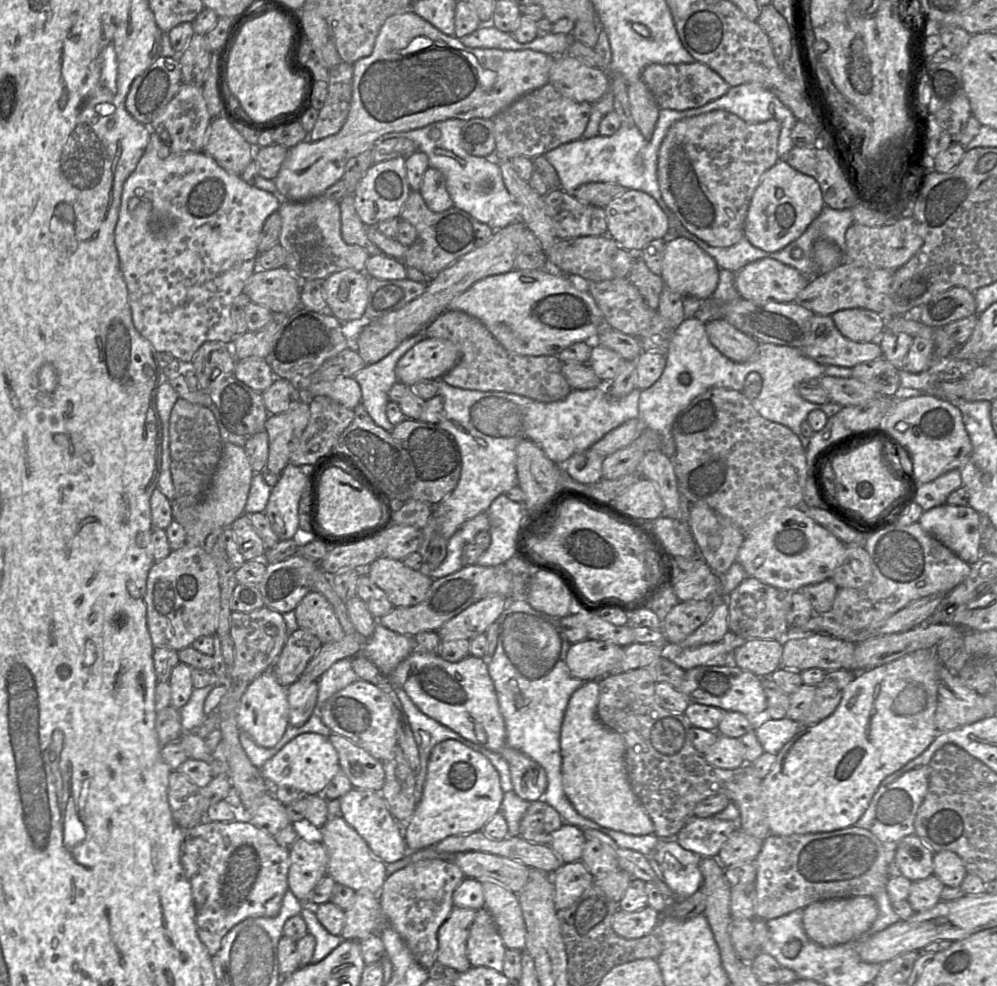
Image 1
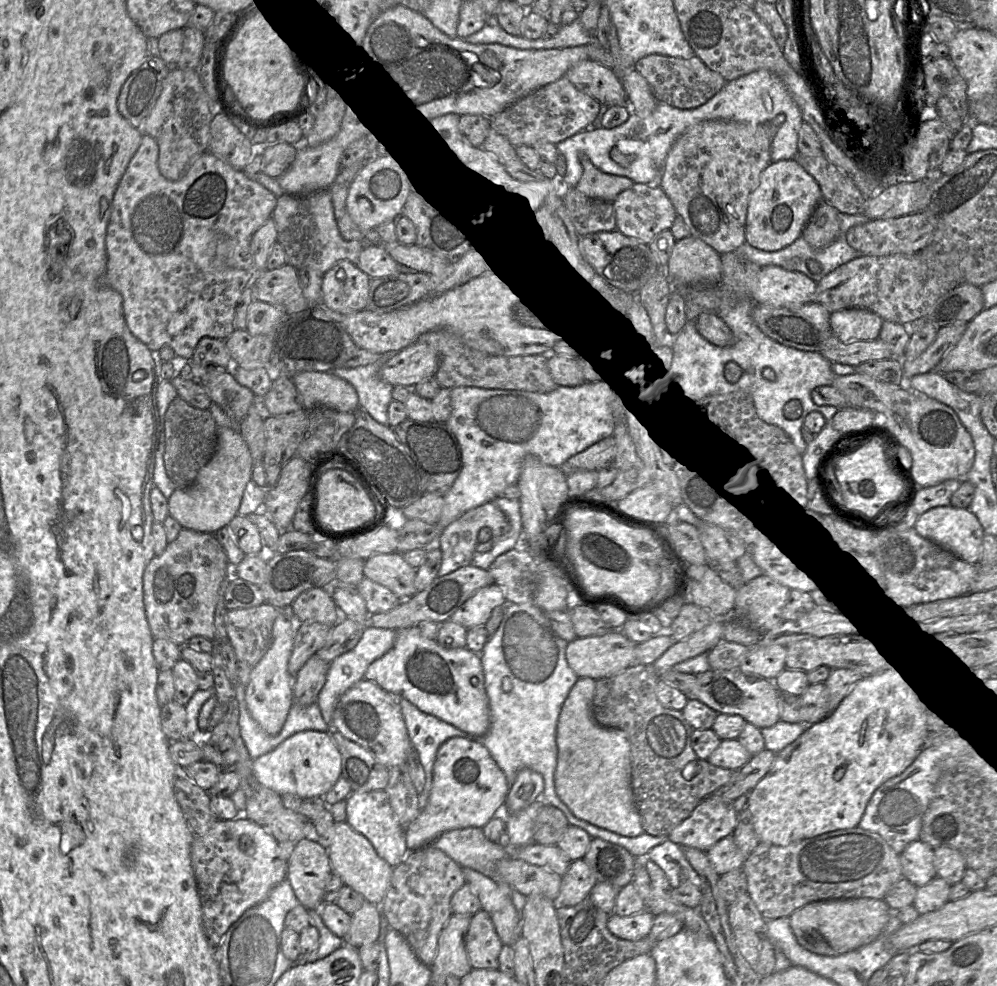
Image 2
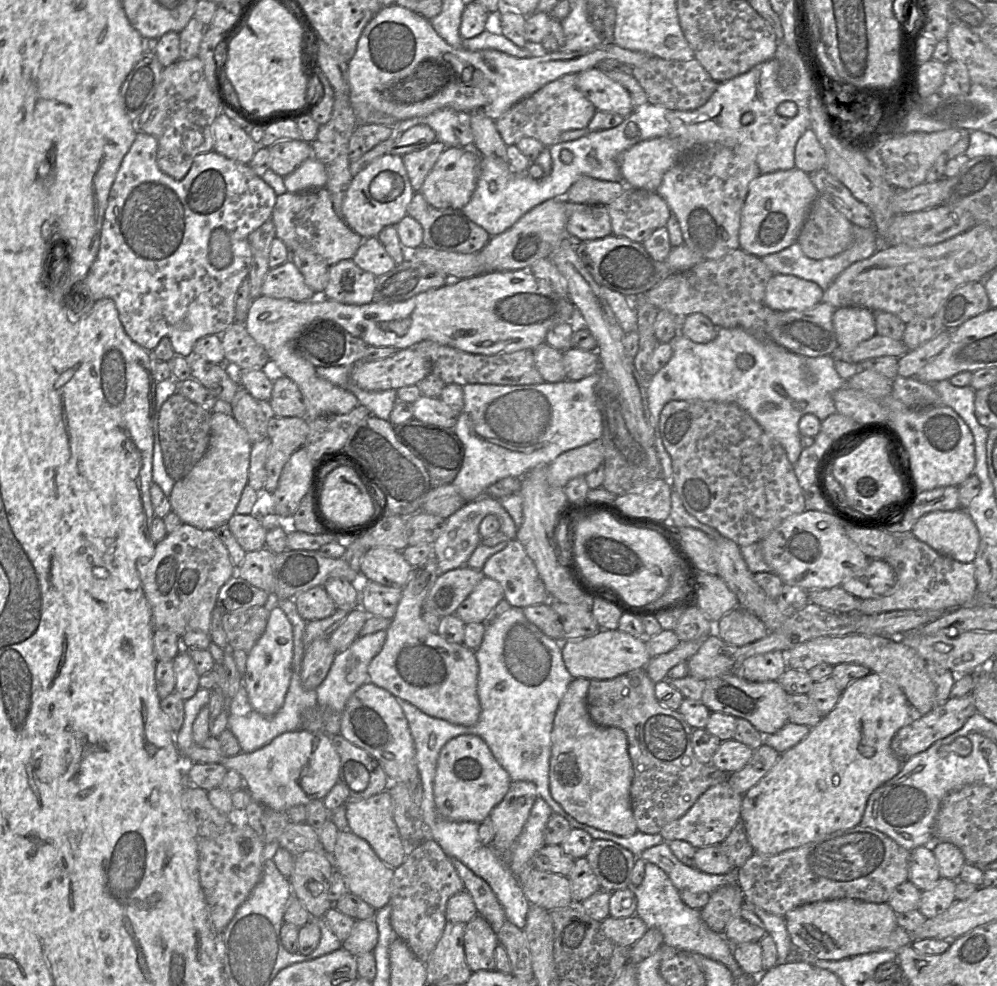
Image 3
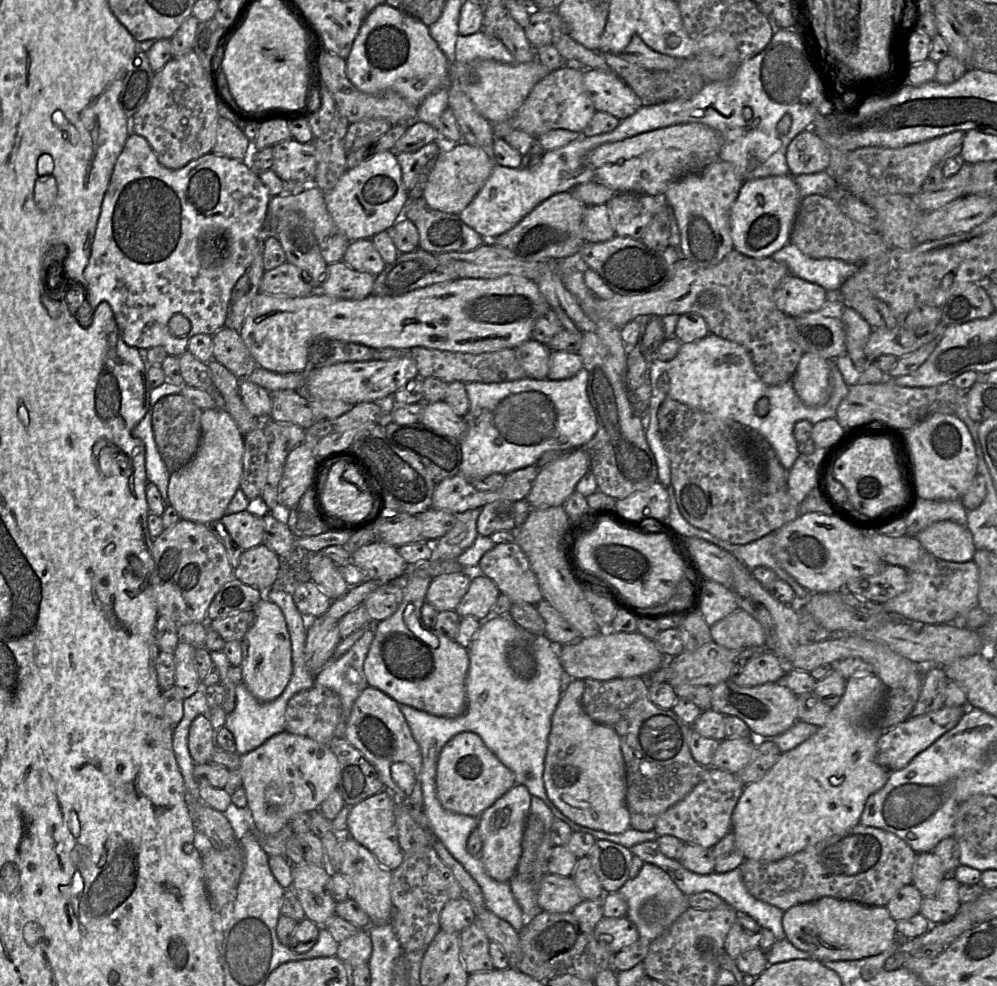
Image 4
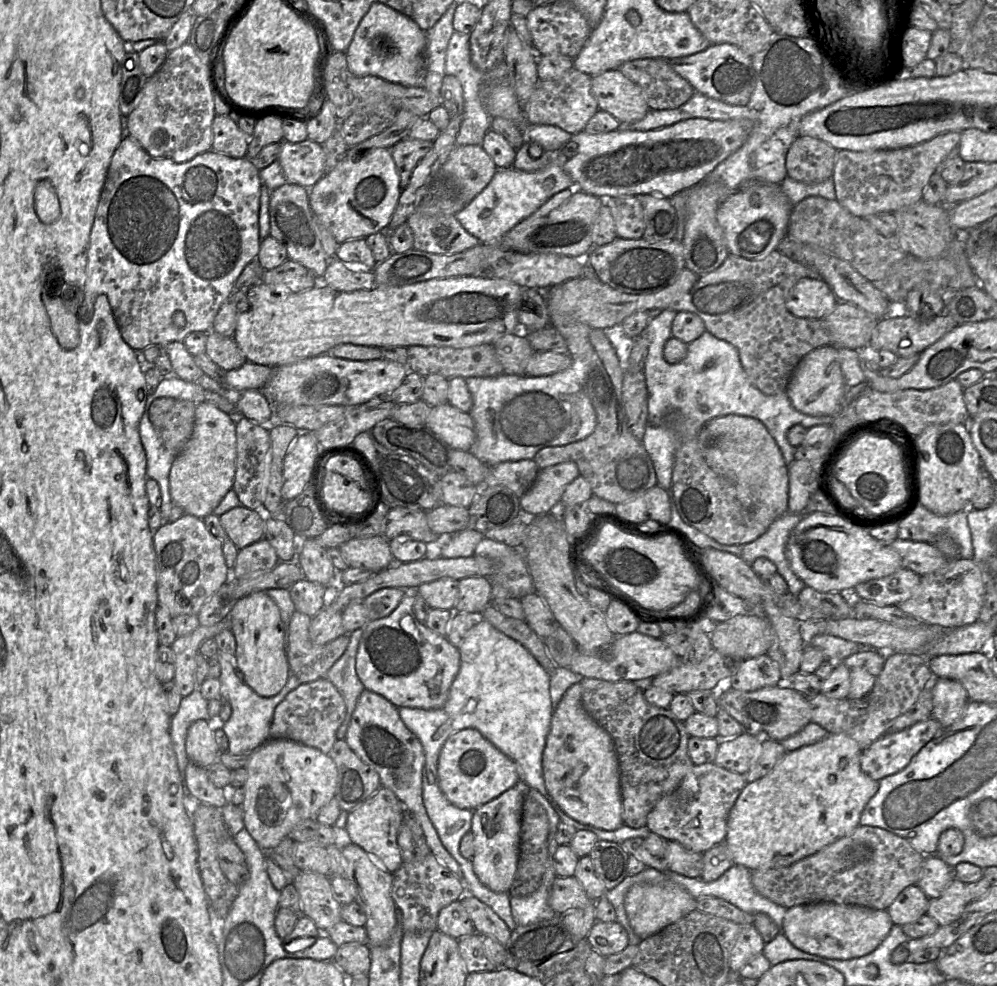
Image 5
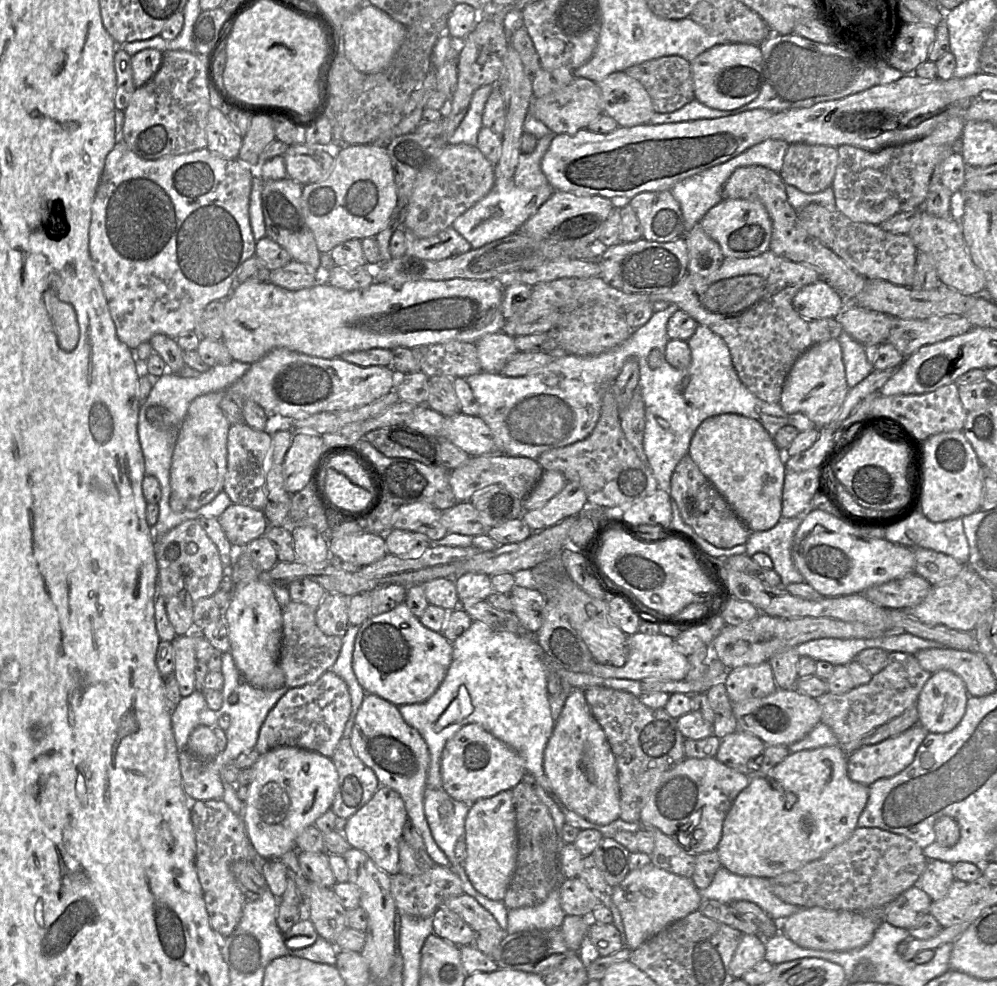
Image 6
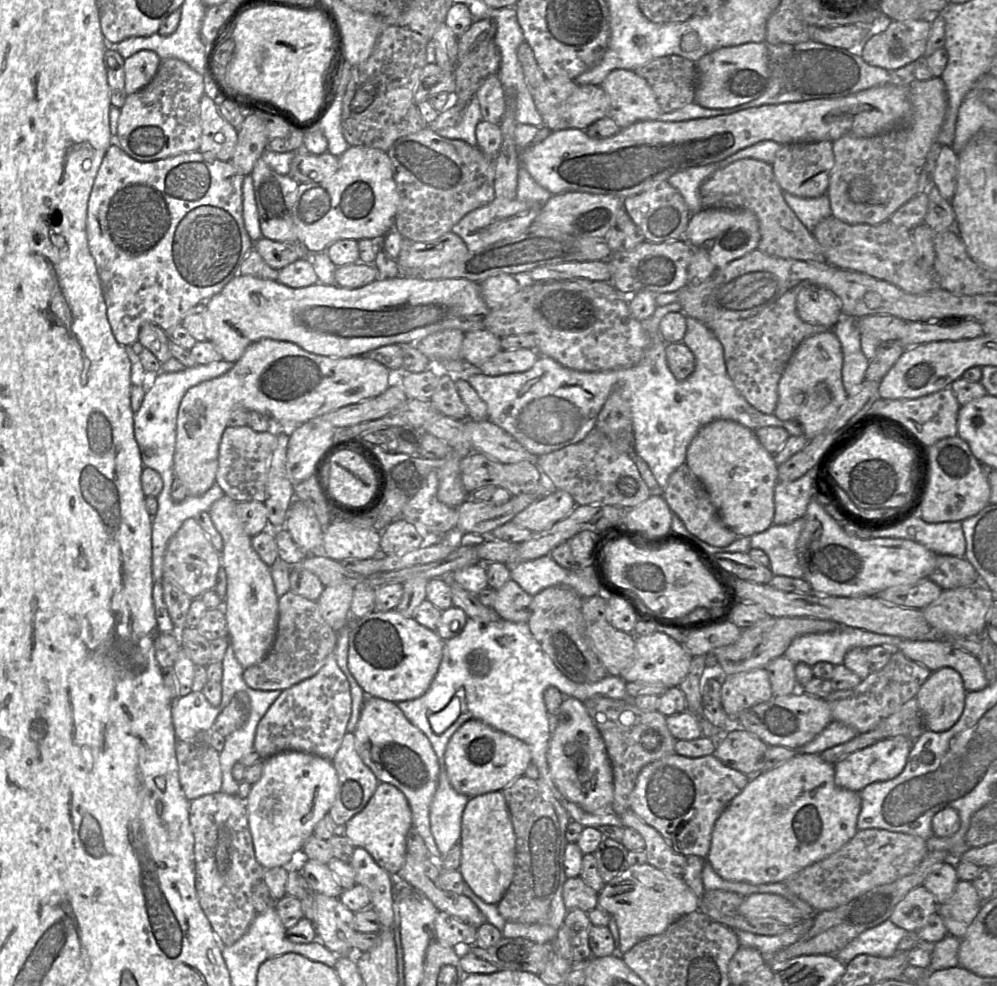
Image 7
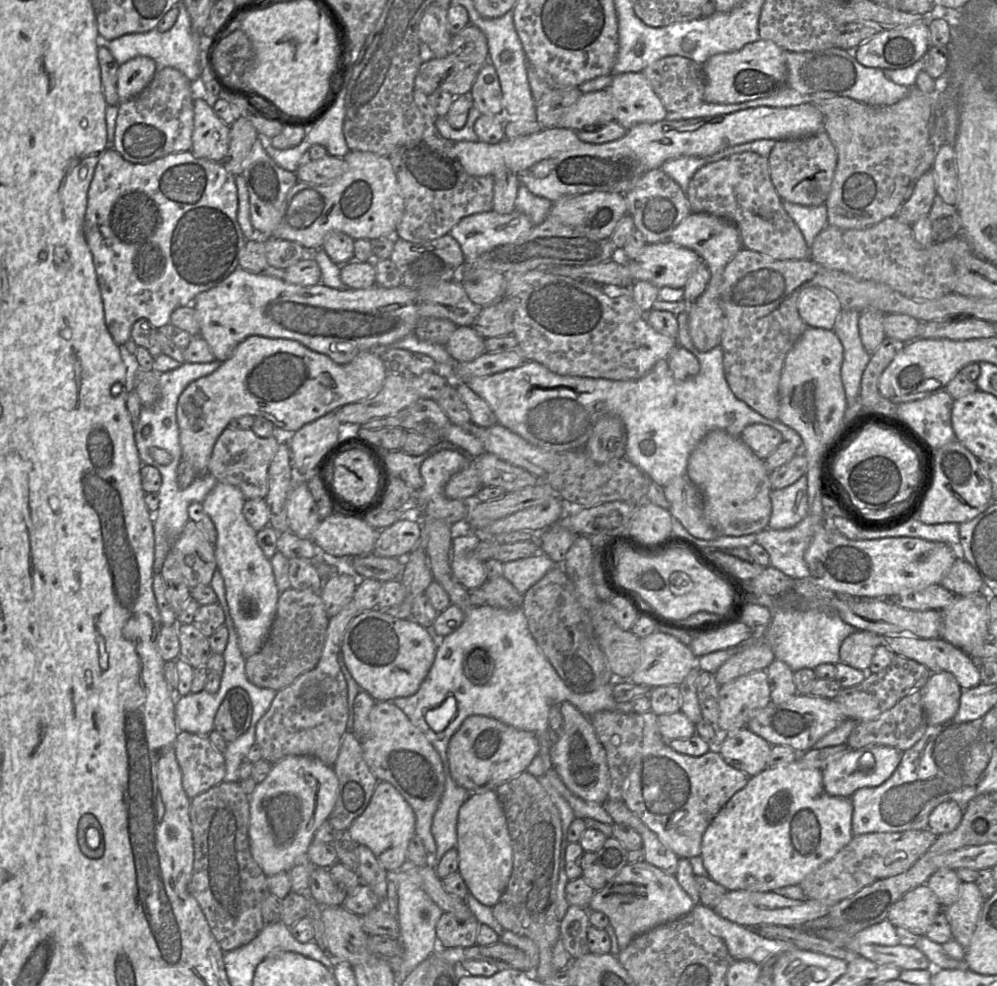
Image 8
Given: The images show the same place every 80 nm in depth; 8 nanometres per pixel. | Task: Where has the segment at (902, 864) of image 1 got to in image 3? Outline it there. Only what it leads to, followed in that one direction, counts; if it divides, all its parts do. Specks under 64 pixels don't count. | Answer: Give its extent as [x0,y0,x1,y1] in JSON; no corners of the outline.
[908,846,941,891]

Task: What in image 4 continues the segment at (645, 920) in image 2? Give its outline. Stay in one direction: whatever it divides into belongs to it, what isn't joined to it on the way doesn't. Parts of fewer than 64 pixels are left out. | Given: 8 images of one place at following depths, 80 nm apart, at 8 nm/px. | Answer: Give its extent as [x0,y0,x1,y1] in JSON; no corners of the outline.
[595,916,639,954]

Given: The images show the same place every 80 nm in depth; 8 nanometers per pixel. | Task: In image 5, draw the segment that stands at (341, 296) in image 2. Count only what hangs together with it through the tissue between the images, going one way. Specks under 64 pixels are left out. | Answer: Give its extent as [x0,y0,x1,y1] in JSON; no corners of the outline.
[320,258,375,292]

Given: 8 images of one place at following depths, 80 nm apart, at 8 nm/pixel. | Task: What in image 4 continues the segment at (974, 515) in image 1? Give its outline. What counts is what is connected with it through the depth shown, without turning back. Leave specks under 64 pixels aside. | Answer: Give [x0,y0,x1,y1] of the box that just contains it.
[915,521,976,562]

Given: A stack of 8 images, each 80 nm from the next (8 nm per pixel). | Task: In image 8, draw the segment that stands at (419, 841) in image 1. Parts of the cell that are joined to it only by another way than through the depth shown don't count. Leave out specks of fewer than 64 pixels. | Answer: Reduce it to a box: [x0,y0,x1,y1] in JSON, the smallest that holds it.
[447,715,539,793]

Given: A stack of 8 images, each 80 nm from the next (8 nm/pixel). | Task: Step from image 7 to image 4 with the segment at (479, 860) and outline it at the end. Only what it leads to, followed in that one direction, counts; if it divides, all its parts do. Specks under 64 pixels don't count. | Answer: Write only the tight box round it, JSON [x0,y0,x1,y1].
[478,785,531,882]

